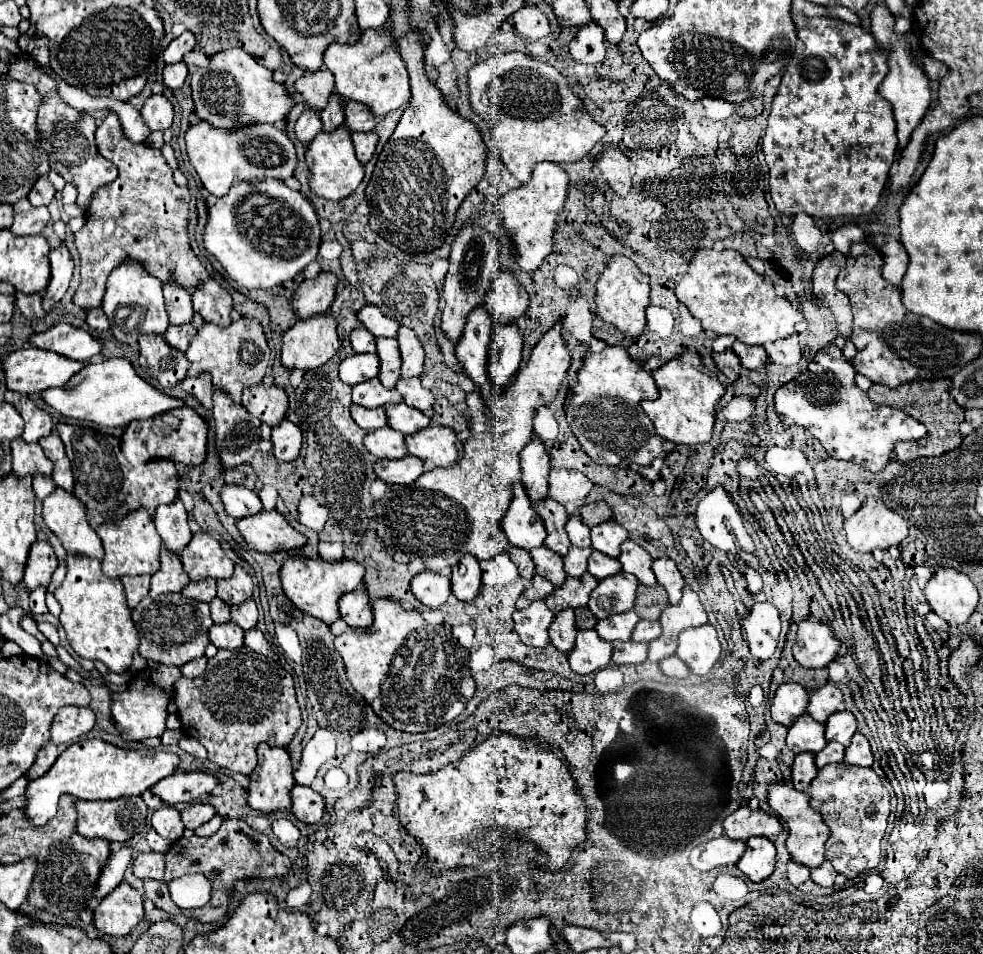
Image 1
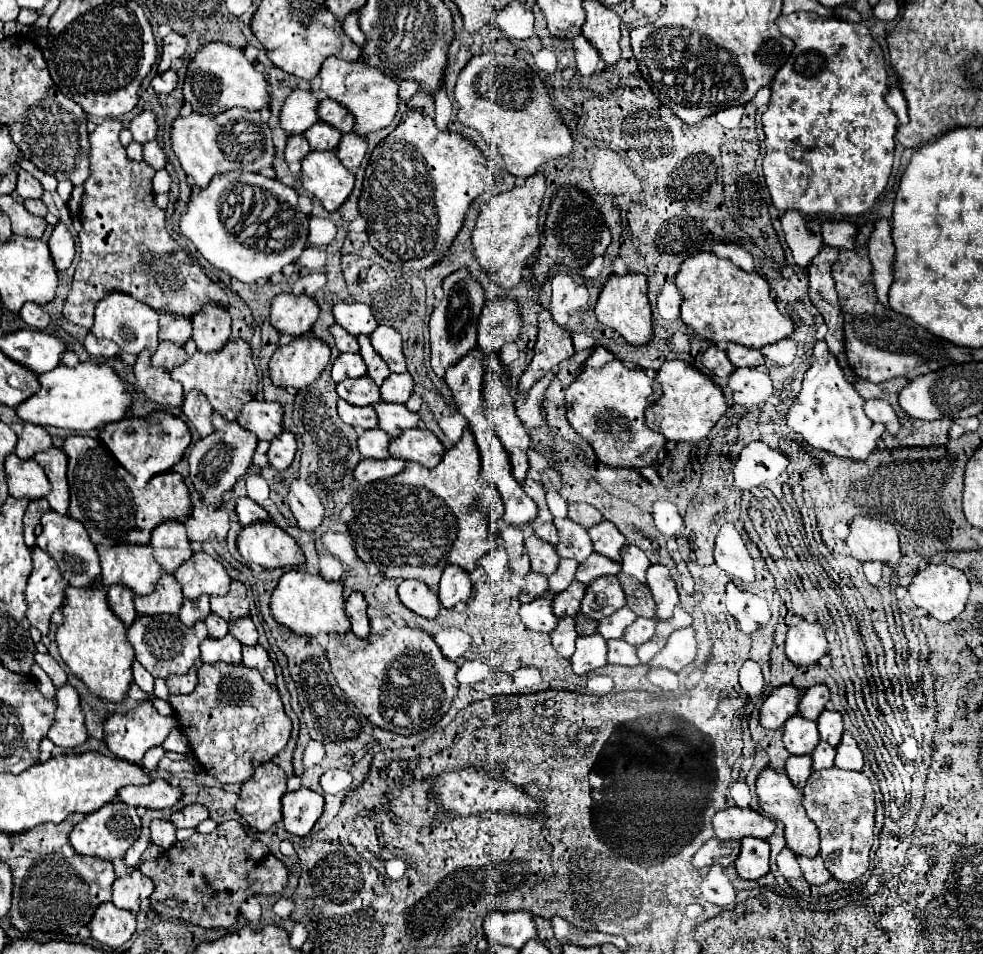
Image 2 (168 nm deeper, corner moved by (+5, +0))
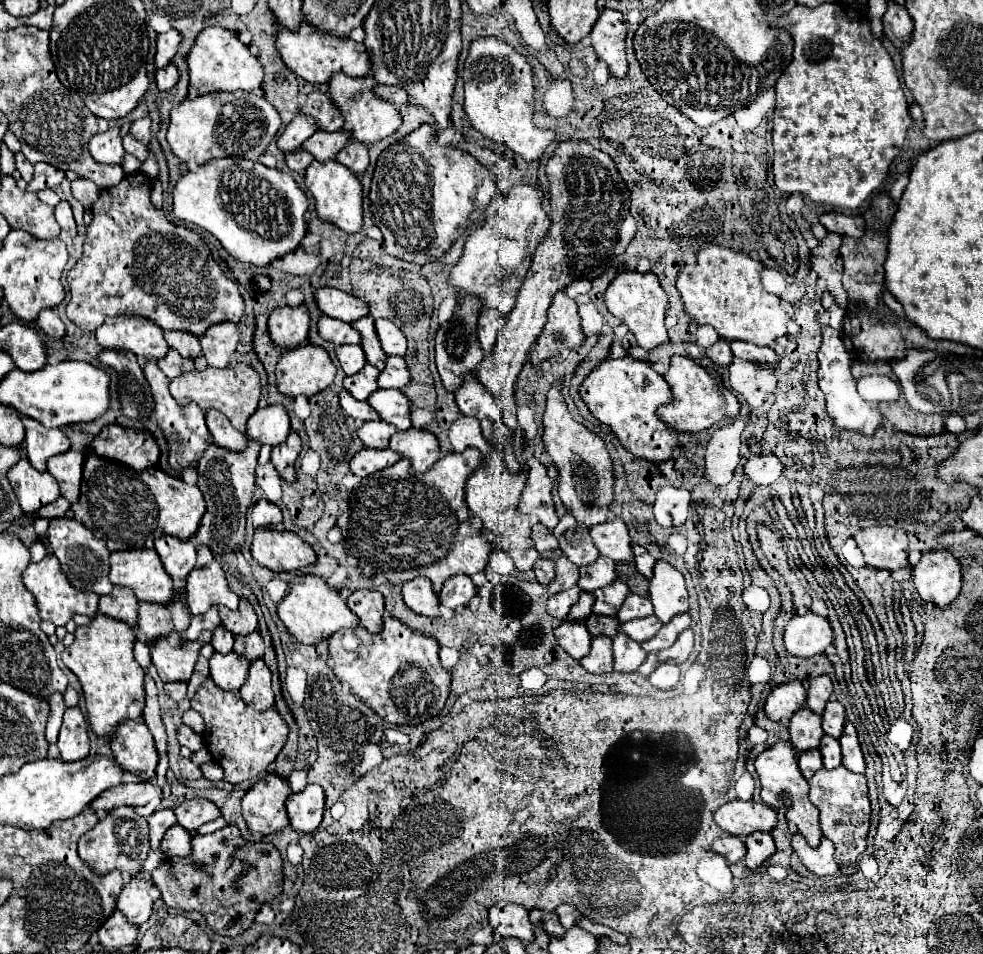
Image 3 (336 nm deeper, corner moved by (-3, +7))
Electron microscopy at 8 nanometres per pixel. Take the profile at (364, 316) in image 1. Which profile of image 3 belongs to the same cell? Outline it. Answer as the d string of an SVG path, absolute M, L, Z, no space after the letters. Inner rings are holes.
M328 286L314 290L314 302L324 316L338 318L344 322L354 322L354 320L370 314L370 310L366 308L366 304L362 300L358 300L352 294L346 294L342 290L328 288Z

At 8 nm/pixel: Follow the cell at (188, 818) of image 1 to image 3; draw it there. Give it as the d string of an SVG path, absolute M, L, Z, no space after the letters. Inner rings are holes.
M194 798L176 806L174 814L178 818L178 824L188 832L192 832L198 830L202 824L216 820L220 816L220 810L206 798Z

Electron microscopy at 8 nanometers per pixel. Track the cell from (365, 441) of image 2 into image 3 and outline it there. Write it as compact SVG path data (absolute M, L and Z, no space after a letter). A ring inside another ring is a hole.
M384 420L364 422L358 428L358 438L364 442L364 448L388 448L388 440L394 436L396 428Z

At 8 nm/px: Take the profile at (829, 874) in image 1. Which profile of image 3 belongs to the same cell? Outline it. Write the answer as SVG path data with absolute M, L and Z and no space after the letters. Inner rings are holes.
M794 834L790 840L790 846L794 848L794 852L798 854L798 858L802 860L802 864L814 872L816 876L828 876L834 874L838 870L838 864L834 860L834 844L832 840L822 838L818 848L810 848L804 840L802 834Z

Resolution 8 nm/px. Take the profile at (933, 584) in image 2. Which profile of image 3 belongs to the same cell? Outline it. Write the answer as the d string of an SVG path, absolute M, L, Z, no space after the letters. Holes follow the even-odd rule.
M942 548L924 552L912 570L912 578L922 600L934 602L940 608L950 604L962 588L960 564L948 550Z

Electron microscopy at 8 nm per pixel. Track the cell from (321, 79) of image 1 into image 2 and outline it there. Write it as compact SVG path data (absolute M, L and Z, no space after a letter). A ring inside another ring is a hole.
M294 89L280 113L280 123L286 133L304 133L318 121L318 103L320 99L314 97L312 89Z

